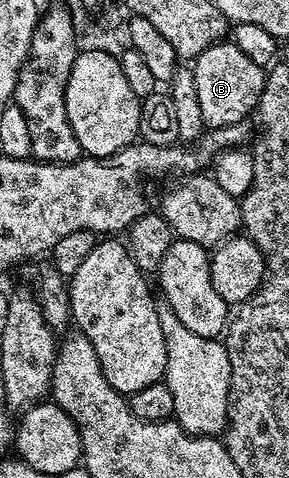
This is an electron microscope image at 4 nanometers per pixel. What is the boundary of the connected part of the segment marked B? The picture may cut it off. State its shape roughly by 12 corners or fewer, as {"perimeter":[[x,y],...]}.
{"perimeter":[[235,43],[191,62],[209,130],[247,122],[265,66]]}

